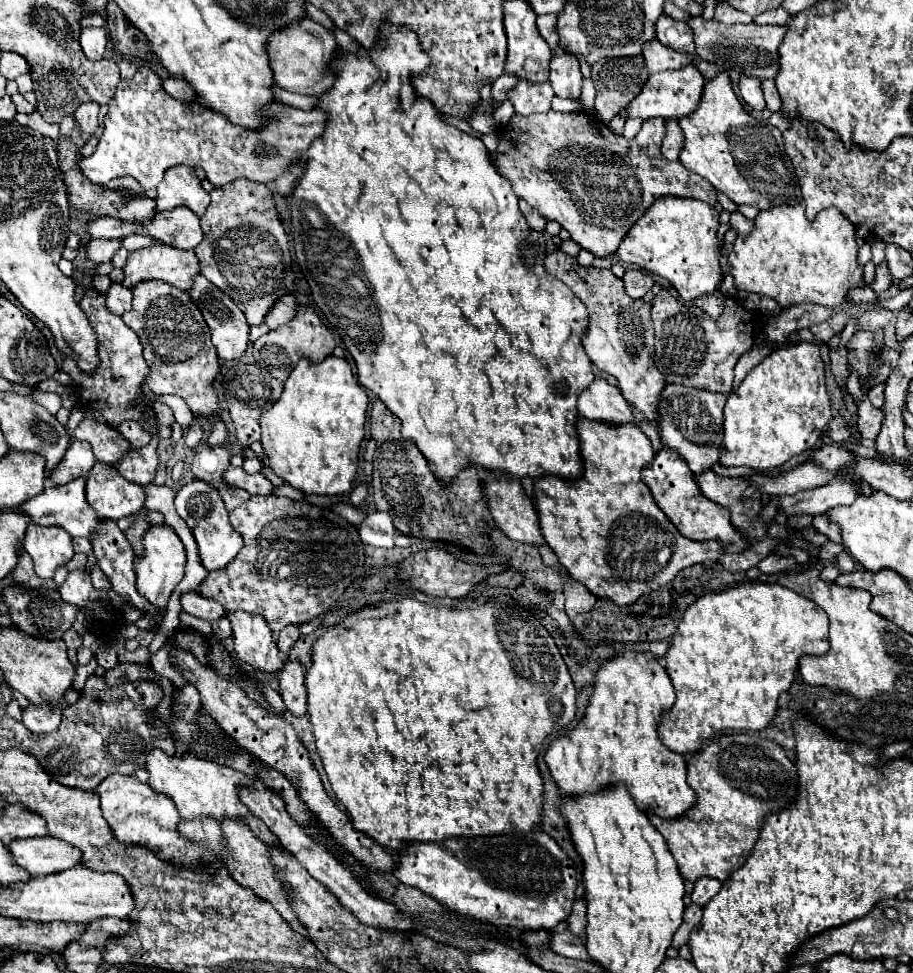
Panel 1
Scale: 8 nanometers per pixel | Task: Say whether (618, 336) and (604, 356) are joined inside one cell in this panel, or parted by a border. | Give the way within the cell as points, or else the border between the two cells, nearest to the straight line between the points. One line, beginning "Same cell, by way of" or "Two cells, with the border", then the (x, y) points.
Same cell, by way of (615, 355)

